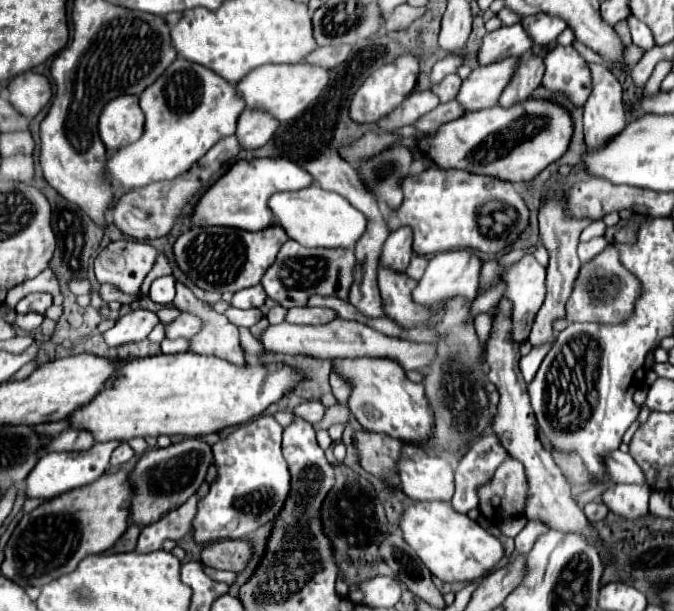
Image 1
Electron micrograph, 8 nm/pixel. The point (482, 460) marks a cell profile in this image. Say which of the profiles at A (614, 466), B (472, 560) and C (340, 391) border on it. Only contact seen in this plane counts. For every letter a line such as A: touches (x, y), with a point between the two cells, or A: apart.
A: apart
B: touches (457, 509)
C: apart

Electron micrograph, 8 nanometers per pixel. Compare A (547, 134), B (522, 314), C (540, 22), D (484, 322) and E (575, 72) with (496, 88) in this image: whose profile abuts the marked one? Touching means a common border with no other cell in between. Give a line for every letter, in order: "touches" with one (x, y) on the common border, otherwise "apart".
A: touches (482, 107)
B: apart
C: apart
D: apart
E: apart

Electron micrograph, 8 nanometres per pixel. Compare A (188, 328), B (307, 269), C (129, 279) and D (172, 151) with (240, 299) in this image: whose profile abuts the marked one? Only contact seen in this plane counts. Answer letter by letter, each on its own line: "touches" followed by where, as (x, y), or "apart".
A: apart
B: touches (263, 289)
C: apart
D: apart

